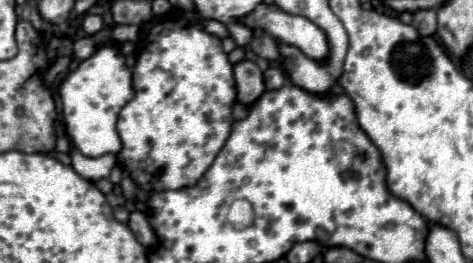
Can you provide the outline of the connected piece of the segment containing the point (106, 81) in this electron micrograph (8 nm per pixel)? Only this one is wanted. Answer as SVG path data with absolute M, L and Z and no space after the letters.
M102 44L96 52L82 60L76 70L72 70L58 86L58 96L62 100L62 118L64 118L64 134L70 140L72 148L84 156L96 158L104 154L118 156L122 150L122 140L116 130L118 114L126 102L134 98L132 84L132 68L126 64L126 56L122 54L118 44Z

